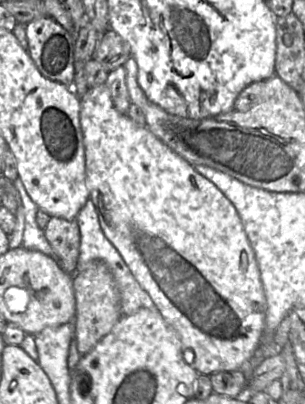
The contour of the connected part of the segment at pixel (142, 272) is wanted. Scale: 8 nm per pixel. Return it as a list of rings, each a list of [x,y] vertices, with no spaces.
[[[105,83],[89,88],[80,97],[80,126],[83,134],[89,198],[97,211],[100,227],[118,250],[134,278],[149,294],[163,319],[179,336],[182,348],[185,350],[184,359],[202,375],[210,376],[219,371],[240,370],[252,358],[261,342],[265,329],[267,300],[255,253],[235,207],[211,181],[199,174],[193,165],[175,153],[148,128],[135,124],[127,115],[119,113],[114,107]]]

